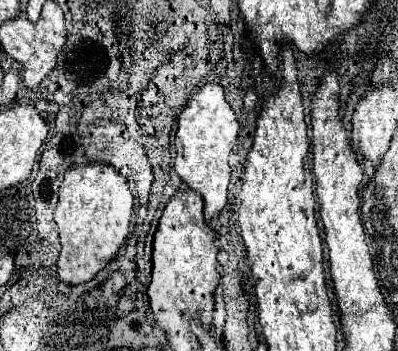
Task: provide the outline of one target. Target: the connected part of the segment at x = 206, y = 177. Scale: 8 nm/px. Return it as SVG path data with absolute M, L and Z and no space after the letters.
M207 82L197 92L191 94L191 98L187 100L187 106L183 108L177 120L174 144L178 150L174 169L191 190L203 196L207 222L215 214L219 214L227 202L227 186L231 176L231 168L227 160L229 160L229 154L233 152L237 136L239 136L239 122L229 102L225 100L221 84Z

